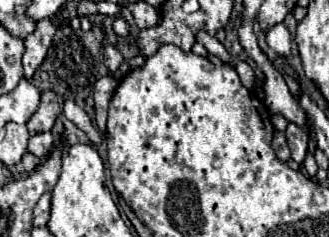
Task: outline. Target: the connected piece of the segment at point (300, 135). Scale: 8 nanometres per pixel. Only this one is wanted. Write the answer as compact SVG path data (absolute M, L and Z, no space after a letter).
M289 122L287 124L287 130L285 130L285 136L287 136L287 144L289 144L289 150L291 150L291 158L297 162L297 164L303 164L305 156L307 156L307 132L303 128L299 128L297 124Z

